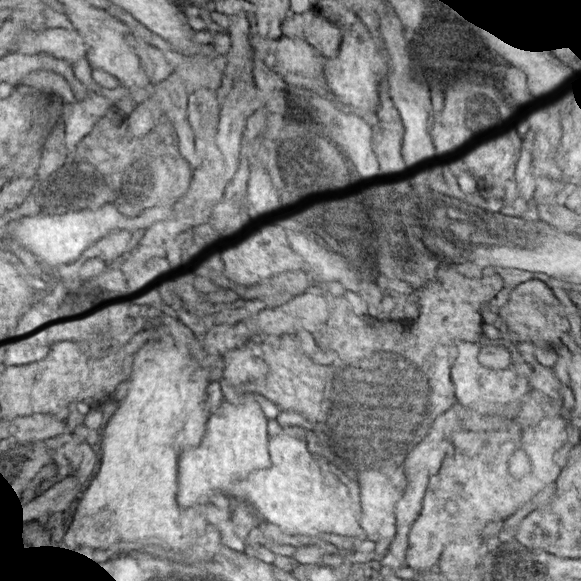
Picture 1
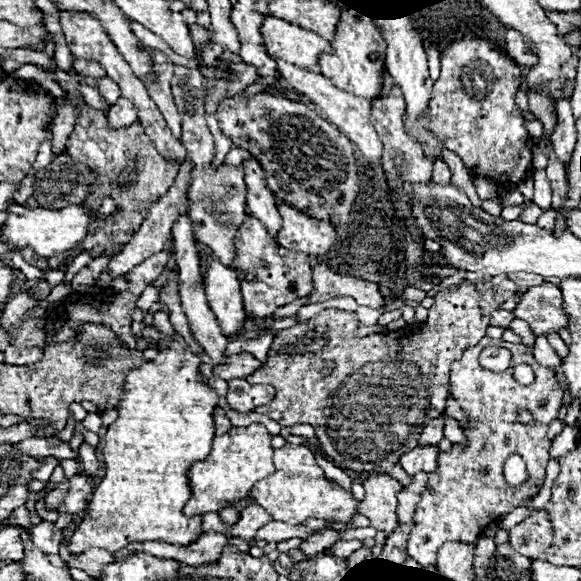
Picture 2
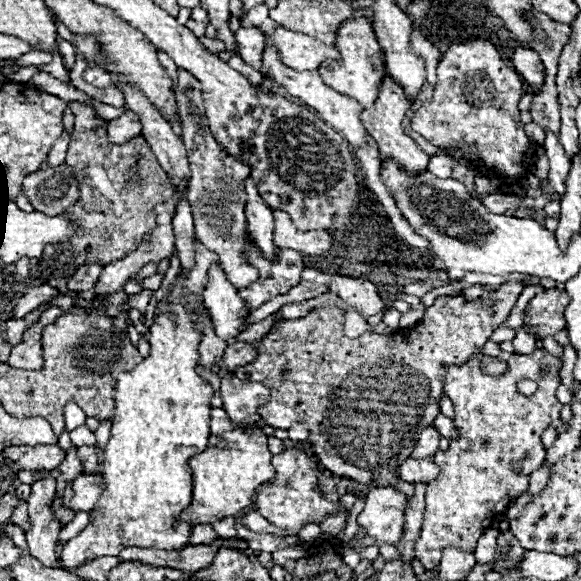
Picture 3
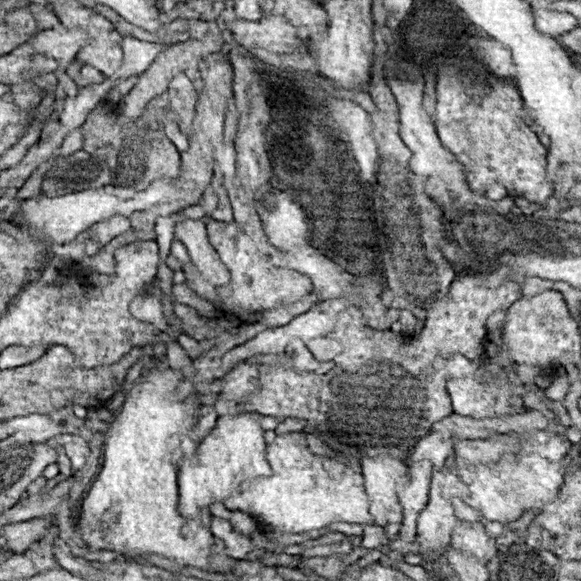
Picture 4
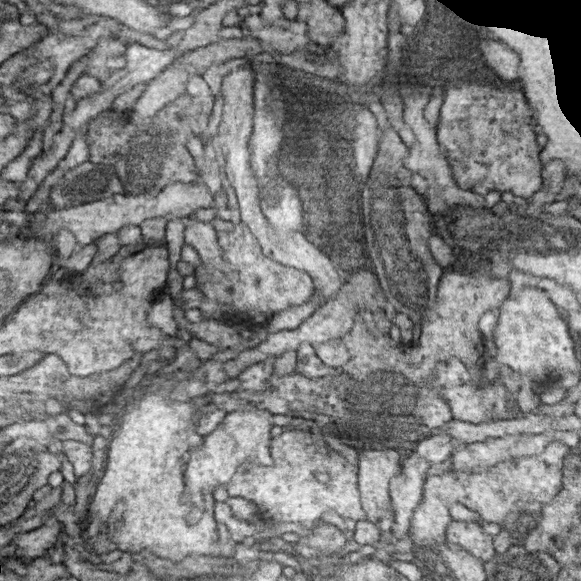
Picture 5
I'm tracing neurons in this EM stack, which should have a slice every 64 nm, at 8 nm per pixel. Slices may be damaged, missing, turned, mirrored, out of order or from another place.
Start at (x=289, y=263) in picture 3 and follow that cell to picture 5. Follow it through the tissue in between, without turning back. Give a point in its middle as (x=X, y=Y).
(x=257, y=286)

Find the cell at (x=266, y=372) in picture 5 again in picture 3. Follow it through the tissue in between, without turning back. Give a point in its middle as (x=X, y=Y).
(x=241, y=399)

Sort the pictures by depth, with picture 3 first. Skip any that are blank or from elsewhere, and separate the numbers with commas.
3, 2, 1, 4, 5

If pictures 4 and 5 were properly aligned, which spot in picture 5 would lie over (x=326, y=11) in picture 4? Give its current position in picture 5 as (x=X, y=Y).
(x=345, y=19)

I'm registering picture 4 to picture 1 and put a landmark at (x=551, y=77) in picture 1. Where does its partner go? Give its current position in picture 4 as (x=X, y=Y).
(x=535, y=48)

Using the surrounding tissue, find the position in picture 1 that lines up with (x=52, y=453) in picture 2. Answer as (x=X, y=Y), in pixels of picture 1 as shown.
(x=49, y=453)

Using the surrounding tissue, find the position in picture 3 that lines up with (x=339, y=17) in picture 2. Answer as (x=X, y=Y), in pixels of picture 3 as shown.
(x=339, y=19)

